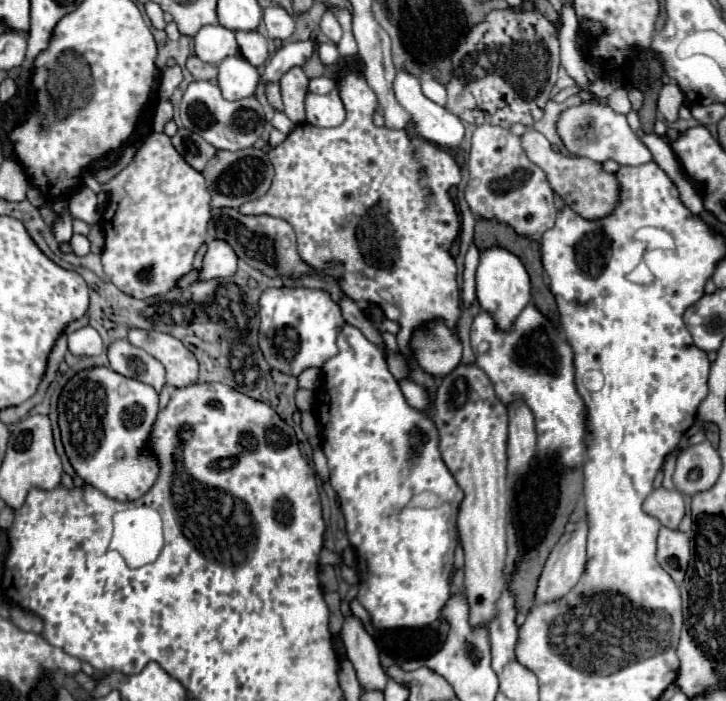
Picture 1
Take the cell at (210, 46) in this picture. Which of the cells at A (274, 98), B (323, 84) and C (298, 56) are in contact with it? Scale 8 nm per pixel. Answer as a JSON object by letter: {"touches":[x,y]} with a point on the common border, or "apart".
{"A":"apart","B":"apart","C":"apart"}

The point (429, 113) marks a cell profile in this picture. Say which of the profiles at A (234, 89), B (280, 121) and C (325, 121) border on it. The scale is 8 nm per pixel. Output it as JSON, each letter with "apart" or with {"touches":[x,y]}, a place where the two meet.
{"A":"apart","B":"apart","C":"apart"}

